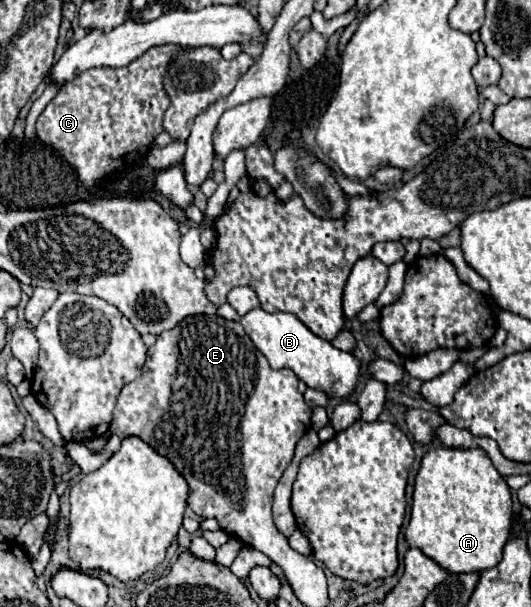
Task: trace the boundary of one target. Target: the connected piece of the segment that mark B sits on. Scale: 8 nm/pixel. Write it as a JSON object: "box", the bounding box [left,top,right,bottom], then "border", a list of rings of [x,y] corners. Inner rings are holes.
{"box":[240,309,360,397],"border":[[[252,309],[240,319],[246,335],[252,339],[256,349],[268,359],[272,369],[292,369],[298,379],[308,387],[320,389],[330,397],[348,397],[360,375],[360,361],[346,351],[332,347],[326,339],[314,335],[296,315],[292,313],[268,313],[264,309]]]}

